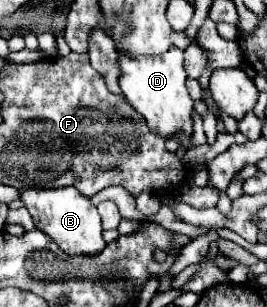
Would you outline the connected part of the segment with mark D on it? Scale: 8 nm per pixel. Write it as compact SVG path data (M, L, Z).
M169 48L165 54L159 56L119 56L119 66L121 66L121 90L127 98L127 102L145 118L149 124L151 132L163 136L165 140L169 138L179 138L181 148L193 148L195 144L191 142L193 136L193 100L185 88L185 68L183 68L183 50L181 48Z

